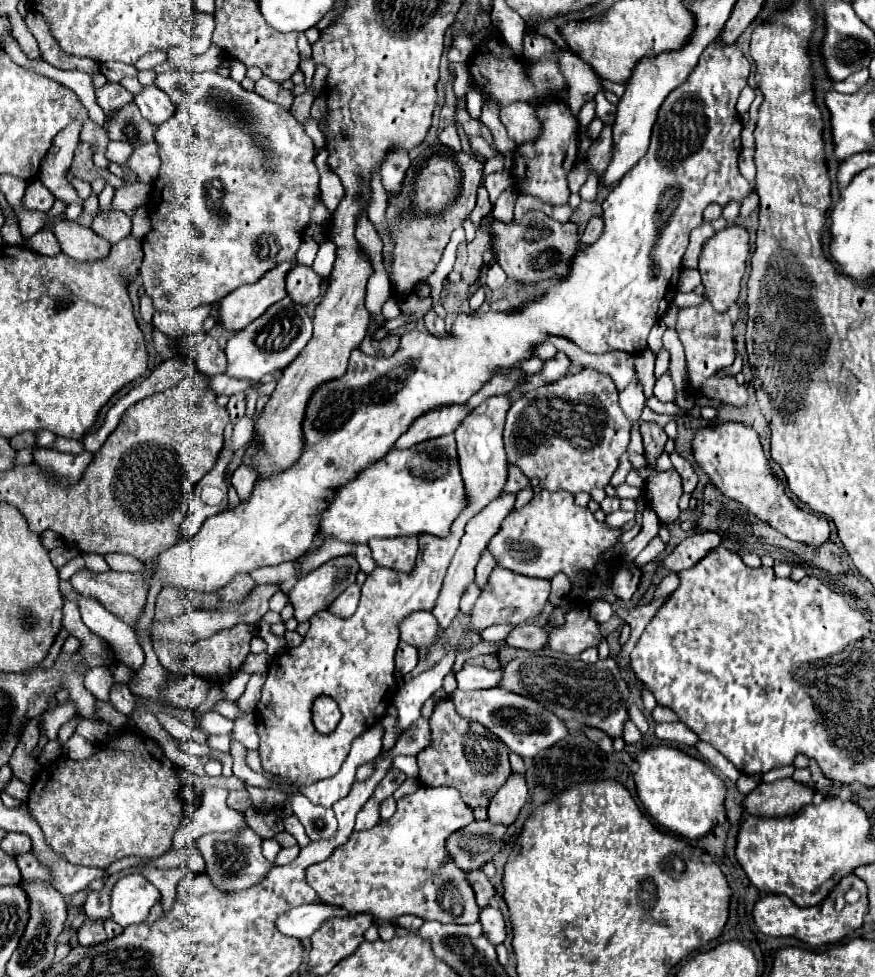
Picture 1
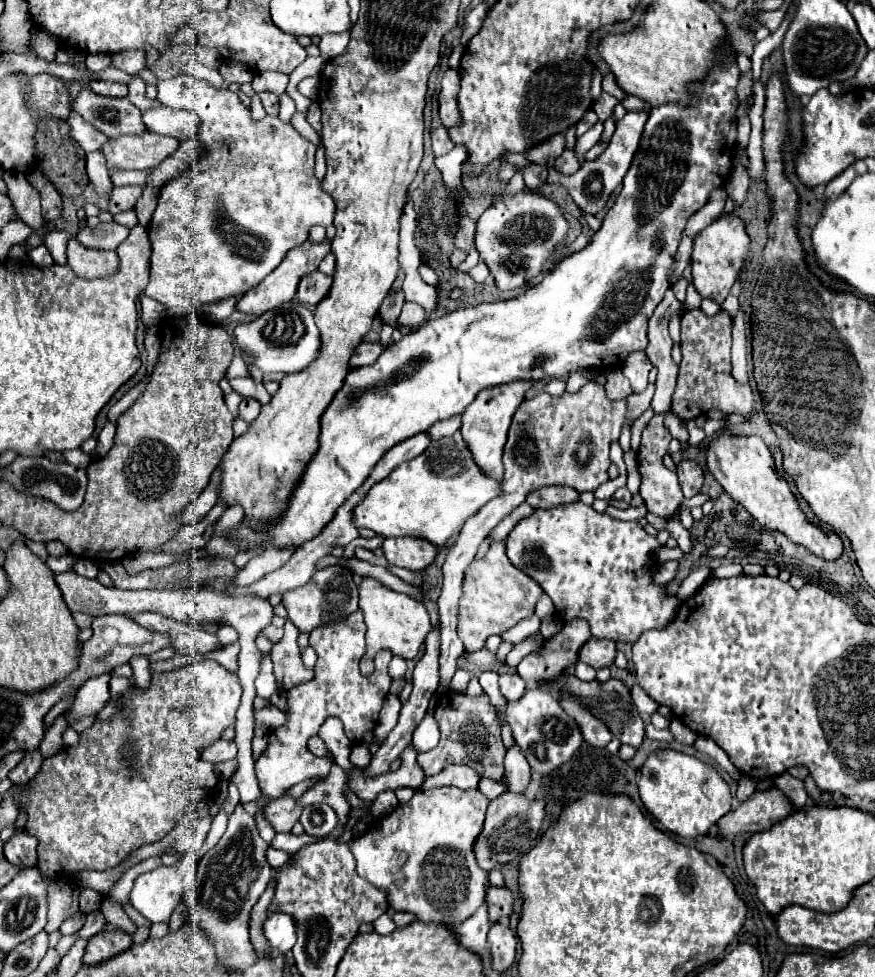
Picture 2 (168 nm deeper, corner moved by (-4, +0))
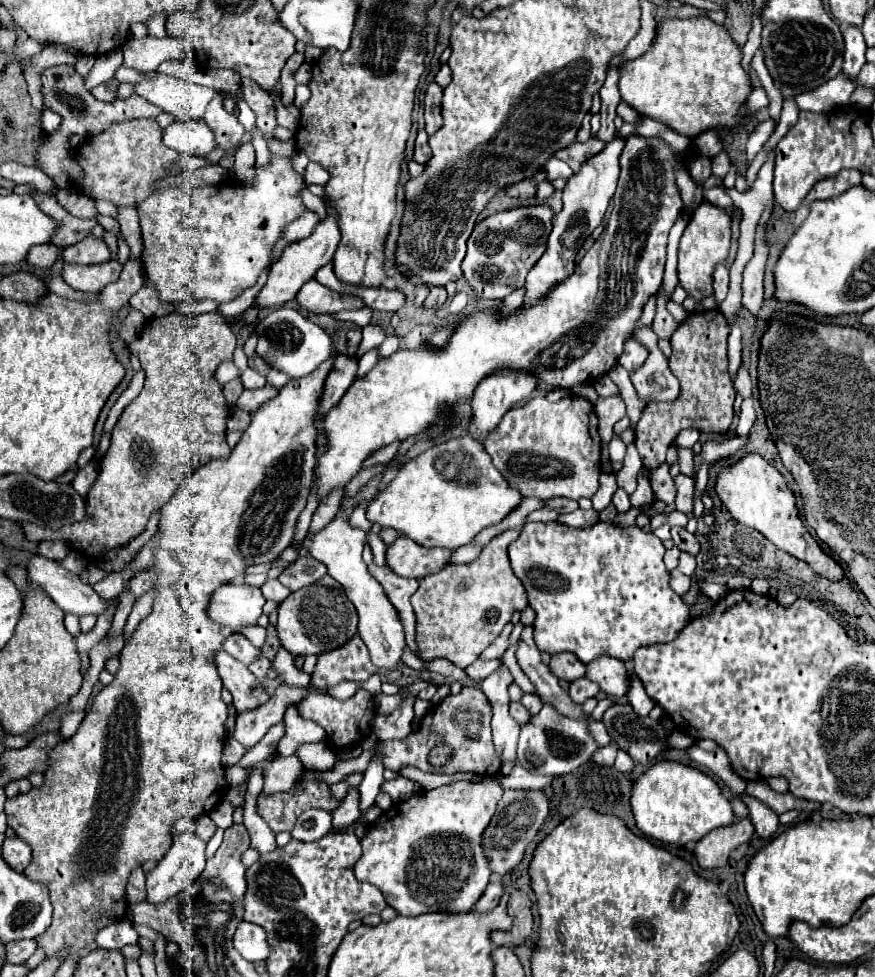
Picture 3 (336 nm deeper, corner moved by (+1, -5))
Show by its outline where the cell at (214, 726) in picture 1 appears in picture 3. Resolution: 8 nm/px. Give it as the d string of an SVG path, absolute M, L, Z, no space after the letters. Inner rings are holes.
M306 809L294 829L292 837L296 841L318 841L332 829L332 813L324 809Z

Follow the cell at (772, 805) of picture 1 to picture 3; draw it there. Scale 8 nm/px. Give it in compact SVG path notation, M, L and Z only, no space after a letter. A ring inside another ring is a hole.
M744 817L736 823L730 823L728 827L712 829L696 845L694 853L696 853L698 865L704 869L724 867L730 851L742 843L748 843L754 833L756 833L756 827L754 827L750 817Z

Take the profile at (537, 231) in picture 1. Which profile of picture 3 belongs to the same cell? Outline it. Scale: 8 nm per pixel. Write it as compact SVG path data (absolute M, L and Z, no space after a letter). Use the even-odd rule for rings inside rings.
M532 205L498 211L476 223L468 239L462 271L480 299L504 299L516 287L524 285L528 271L544 255L552 231L552 217L554 211L548 205Z

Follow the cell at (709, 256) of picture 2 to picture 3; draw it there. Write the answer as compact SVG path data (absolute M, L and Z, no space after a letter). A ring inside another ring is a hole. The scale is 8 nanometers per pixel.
M702 203L690 217L688 227L680 239L678 247L678 279L690 297L702 301L704 297L714 295L714 269L726 261L732 243L732 219L724 209L718 209L710 203Z

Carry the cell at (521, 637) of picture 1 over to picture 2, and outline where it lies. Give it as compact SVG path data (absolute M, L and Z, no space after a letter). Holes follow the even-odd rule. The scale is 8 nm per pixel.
M573 620L565 624L551 642L545 642L543 654L529 654L519 666L517 674L527 684L545 684L563 674L565 668L577 664L577 652L591 638L589 624L585 620Z

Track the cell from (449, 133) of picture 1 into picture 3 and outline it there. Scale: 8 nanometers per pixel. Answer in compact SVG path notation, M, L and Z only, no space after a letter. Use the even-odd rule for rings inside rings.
M420 129L418 137L416 137L416 147L414 147L414 161L426 163L430 157L432 157L432 151L428 145L428 133L424 129Z

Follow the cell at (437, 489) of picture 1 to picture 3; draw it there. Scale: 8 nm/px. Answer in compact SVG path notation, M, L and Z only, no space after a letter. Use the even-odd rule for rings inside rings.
M466 435L436 443L422 455L404 463L398 475L386 485L386 489L368 503L366 519L372 525L378 523L382 529L394 529L398 535L410 537L422 547L456 549L468 545L484 527L502 521L518 503L520 493L516 493L516 489L512 489L508 481L500 475L500 471L492 465L484 445Z

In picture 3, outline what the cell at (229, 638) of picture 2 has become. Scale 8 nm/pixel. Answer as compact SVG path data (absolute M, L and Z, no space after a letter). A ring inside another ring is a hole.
M232 633L232 637L228 637L228 641L224 641L224 651L230 653L232 657L236 657L240 663L244 665L250 665L254 663L262 651L258 647L254 647L244 635L240 633Z

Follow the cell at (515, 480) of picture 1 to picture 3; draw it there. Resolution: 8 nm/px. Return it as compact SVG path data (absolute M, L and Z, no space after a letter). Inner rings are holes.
M554 497L554 499L544 501L544 507L546 507L546 509L552 509L552 511L556 511L556 513L560 513L560 515L564 515L564 513L576 511L576 509L578 509L578 503L572 501L572 499L566 499L566 497Z

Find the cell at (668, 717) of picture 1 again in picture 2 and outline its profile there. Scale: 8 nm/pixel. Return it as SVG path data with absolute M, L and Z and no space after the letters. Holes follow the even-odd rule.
M673 718L673 720L671 720L669 730L673 732L675 740L677 740L679 744L685 744L685 746L693 746L693 742L695 742L695 738L697 738L697 734L695 734L693 730L685 728L685 724L683 724L681 720L677 720L677 718Z

